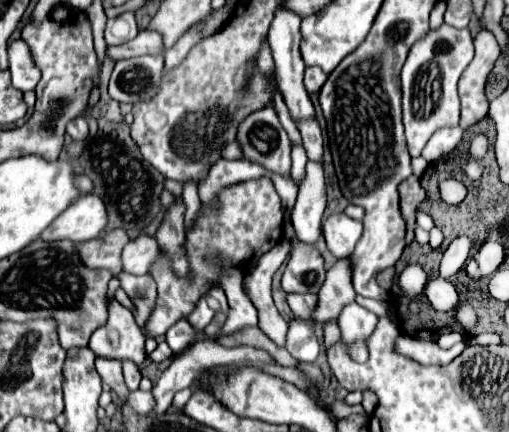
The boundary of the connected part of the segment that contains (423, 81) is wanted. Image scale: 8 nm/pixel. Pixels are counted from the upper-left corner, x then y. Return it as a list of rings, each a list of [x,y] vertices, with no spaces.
[[[443,24],[439,30],[429,30],[429,34],[411,48],[407,62],[401,70],[403,126],[411,156],[421,154],[421,150],[425,148],[427,140],[435,130],[459,124],[457,80],[471,60],[473,60],[473,38],[467,28],[457,30]]]

